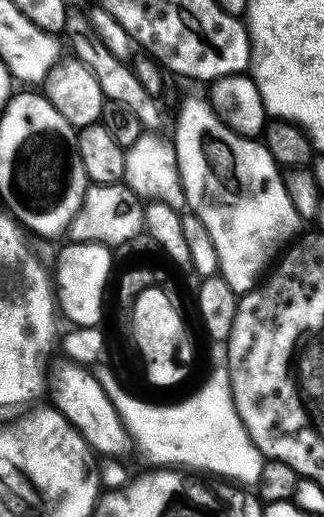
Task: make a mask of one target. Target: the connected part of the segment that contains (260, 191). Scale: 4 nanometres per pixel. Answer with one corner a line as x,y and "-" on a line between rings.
199,96
189,97
180,106
173,147
179,164
179,179
186,196
186,207
198,216
213,238
221,278
229,282
229,286
233,286
236,294
253,291
259,287
265,273
276,263
280,253
300,235
299,227
304,227
305,224
293,206
293,198
289,198
287,181
281,166
267,149
266,143
255,138
238,136
215,112
210,99
203,97
202,100

